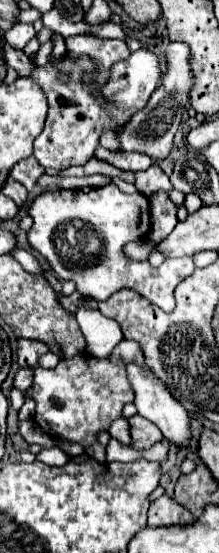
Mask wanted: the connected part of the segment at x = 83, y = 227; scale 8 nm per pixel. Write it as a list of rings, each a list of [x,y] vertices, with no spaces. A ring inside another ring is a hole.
[[[107,184],[105,188],[91,190],[89,194],[81,190],[55,190],[55,192],[47,190],[47,192],[41,192],[31,202],[31,206],[27,208],[27,214],[33,218],[33,226],[27,232],[29,244],[47,258],[49,266],[57,272],[59,278],[73,280],[77,284],[77,292],[81,292],[81,296],[85,298],[107,300],[119,288],[133,288],[149,302],[159,306],[161,310],[173,312],[175,310],[173,288],[195,270],[191,258],[175,258],[175,260],[167,258],[163,266],[151,268],[149,262],[131,262],[121,254],[127,242],[141,240],[149,234],[149,200],[139,192],[123,194],[115,184]]]

